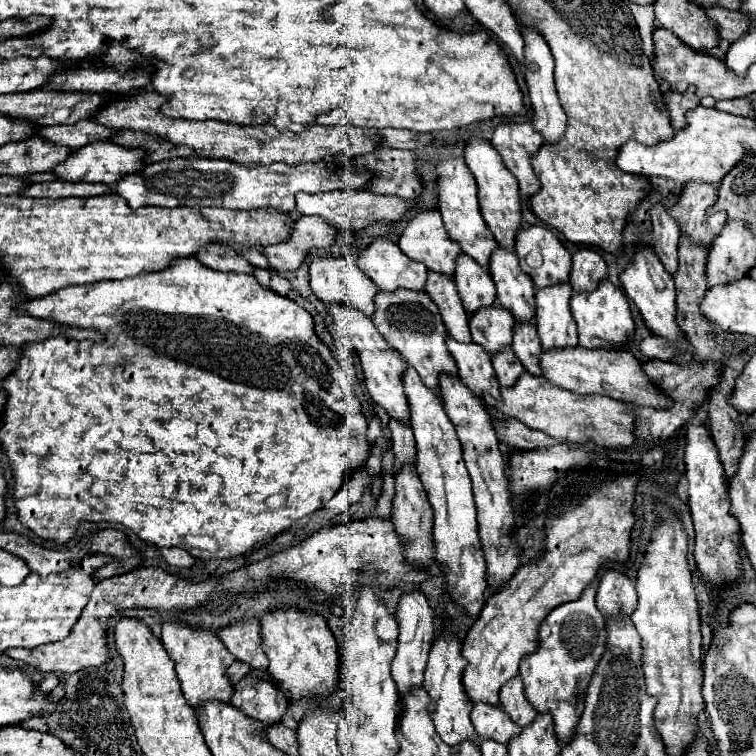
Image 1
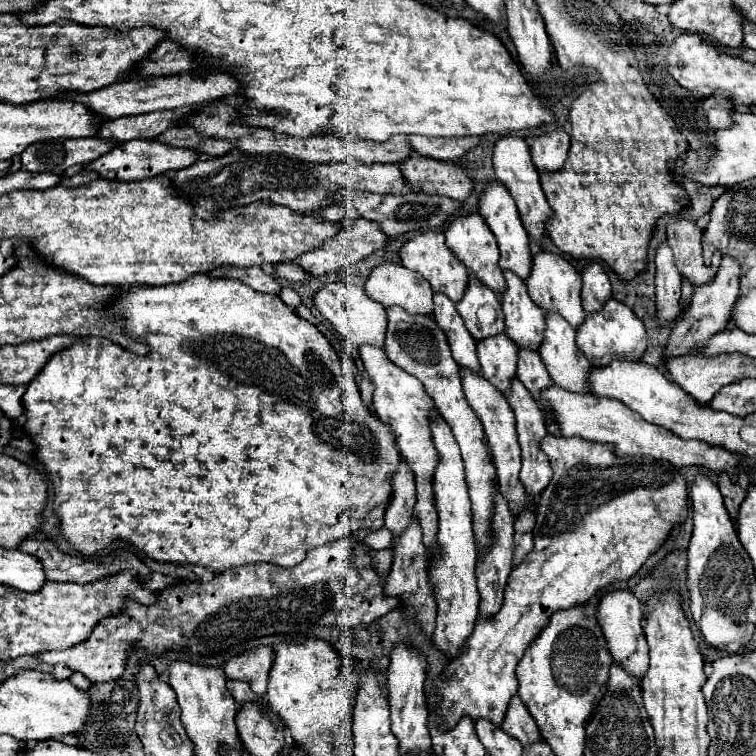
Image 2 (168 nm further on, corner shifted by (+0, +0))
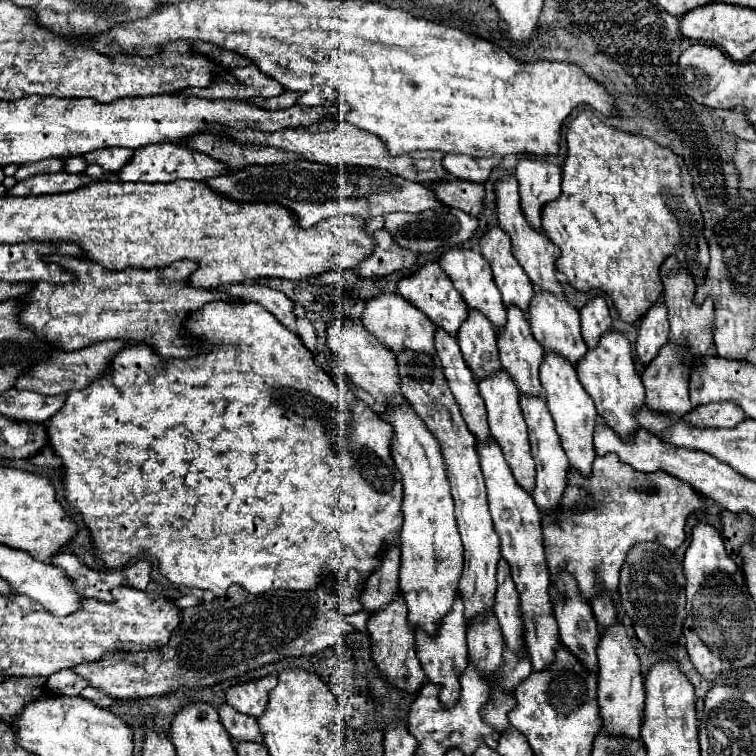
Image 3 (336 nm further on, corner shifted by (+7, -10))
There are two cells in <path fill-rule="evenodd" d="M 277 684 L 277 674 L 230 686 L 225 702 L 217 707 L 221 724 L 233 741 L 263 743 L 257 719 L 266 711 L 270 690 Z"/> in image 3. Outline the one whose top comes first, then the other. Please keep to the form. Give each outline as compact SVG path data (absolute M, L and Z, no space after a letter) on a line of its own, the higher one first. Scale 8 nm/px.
M277 674L235 684L225 691L225 702L236 710L258 719L266 711L270 690L275 688L276 684Z
M224 702L217 707L221 724L229 732L233 741L250 741L263 743L263 735L260 733L257 719L236 710L230 704Z

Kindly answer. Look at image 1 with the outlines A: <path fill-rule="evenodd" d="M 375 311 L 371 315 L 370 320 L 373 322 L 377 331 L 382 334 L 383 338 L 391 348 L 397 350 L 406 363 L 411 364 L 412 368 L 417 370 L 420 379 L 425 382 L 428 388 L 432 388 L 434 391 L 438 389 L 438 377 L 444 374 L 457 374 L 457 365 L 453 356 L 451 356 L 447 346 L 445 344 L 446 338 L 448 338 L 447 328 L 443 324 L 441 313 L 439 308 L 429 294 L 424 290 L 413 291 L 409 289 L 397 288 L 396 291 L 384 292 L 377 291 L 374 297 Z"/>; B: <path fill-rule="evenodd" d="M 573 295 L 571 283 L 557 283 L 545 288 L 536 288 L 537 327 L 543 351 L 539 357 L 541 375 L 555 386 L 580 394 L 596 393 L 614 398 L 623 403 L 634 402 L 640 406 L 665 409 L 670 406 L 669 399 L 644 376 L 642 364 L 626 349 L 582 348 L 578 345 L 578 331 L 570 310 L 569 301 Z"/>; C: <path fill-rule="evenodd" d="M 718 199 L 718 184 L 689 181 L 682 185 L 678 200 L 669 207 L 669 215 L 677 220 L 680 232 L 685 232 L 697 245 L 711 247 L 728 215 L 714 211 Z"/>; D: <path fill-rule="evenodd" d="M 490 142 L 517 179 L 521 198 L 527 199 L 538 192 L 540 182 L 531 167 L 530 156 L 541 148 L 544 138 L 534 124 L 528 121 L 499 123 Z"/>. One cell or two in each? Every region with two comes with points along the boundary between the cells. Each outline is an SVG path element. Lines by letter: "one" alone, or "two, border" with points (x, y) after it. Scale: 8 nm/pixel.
A: one
B: two, border (578, 345), (553, 346), (543, 351)
C: one
D: one

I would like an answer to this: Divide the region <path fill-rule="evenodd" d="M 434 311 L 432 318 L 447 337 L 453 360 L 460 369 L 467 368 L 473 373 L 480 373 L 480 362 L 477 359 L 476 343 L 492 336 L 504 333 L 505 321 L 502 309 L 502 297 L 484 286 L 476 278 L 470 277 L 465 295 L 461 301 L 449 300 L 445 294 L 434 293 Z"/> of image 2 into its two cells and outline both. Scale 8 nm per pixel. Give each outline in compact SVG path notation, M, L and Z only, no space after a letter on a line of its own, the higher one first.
M470 277L456 310L476 343L504 333L502 297L476 278Z
M434 293L434 311L432 318L447 337L453 360L460 369L467 368L473 373L480 373L477 359L476 341L469 334L465 323L456 310L456 303L445 294Z

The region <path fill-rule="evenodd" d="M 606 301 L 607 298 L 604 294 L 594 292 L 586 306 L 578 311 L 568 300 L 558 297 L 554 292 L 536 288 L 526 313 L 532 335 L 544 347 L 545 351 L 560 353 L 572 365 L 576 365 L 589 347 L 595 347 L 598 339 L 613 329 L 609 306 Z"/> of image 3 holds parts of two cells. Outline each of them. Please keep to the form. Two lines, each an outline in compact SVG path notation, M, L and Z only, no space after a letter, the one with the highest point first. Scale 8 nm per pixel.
M536 288L526 315L534 339L538 340L545 351L562 354L562 357L567 358L572 365L576 365L579 358L588 351L589 347L582 338L581 316L568 300L558 297L554 292Z
M594 292L586 306L579 311L581 316L581 333L588 347L595 347L597 341L610 329L613 323L607 298L600 292Z

